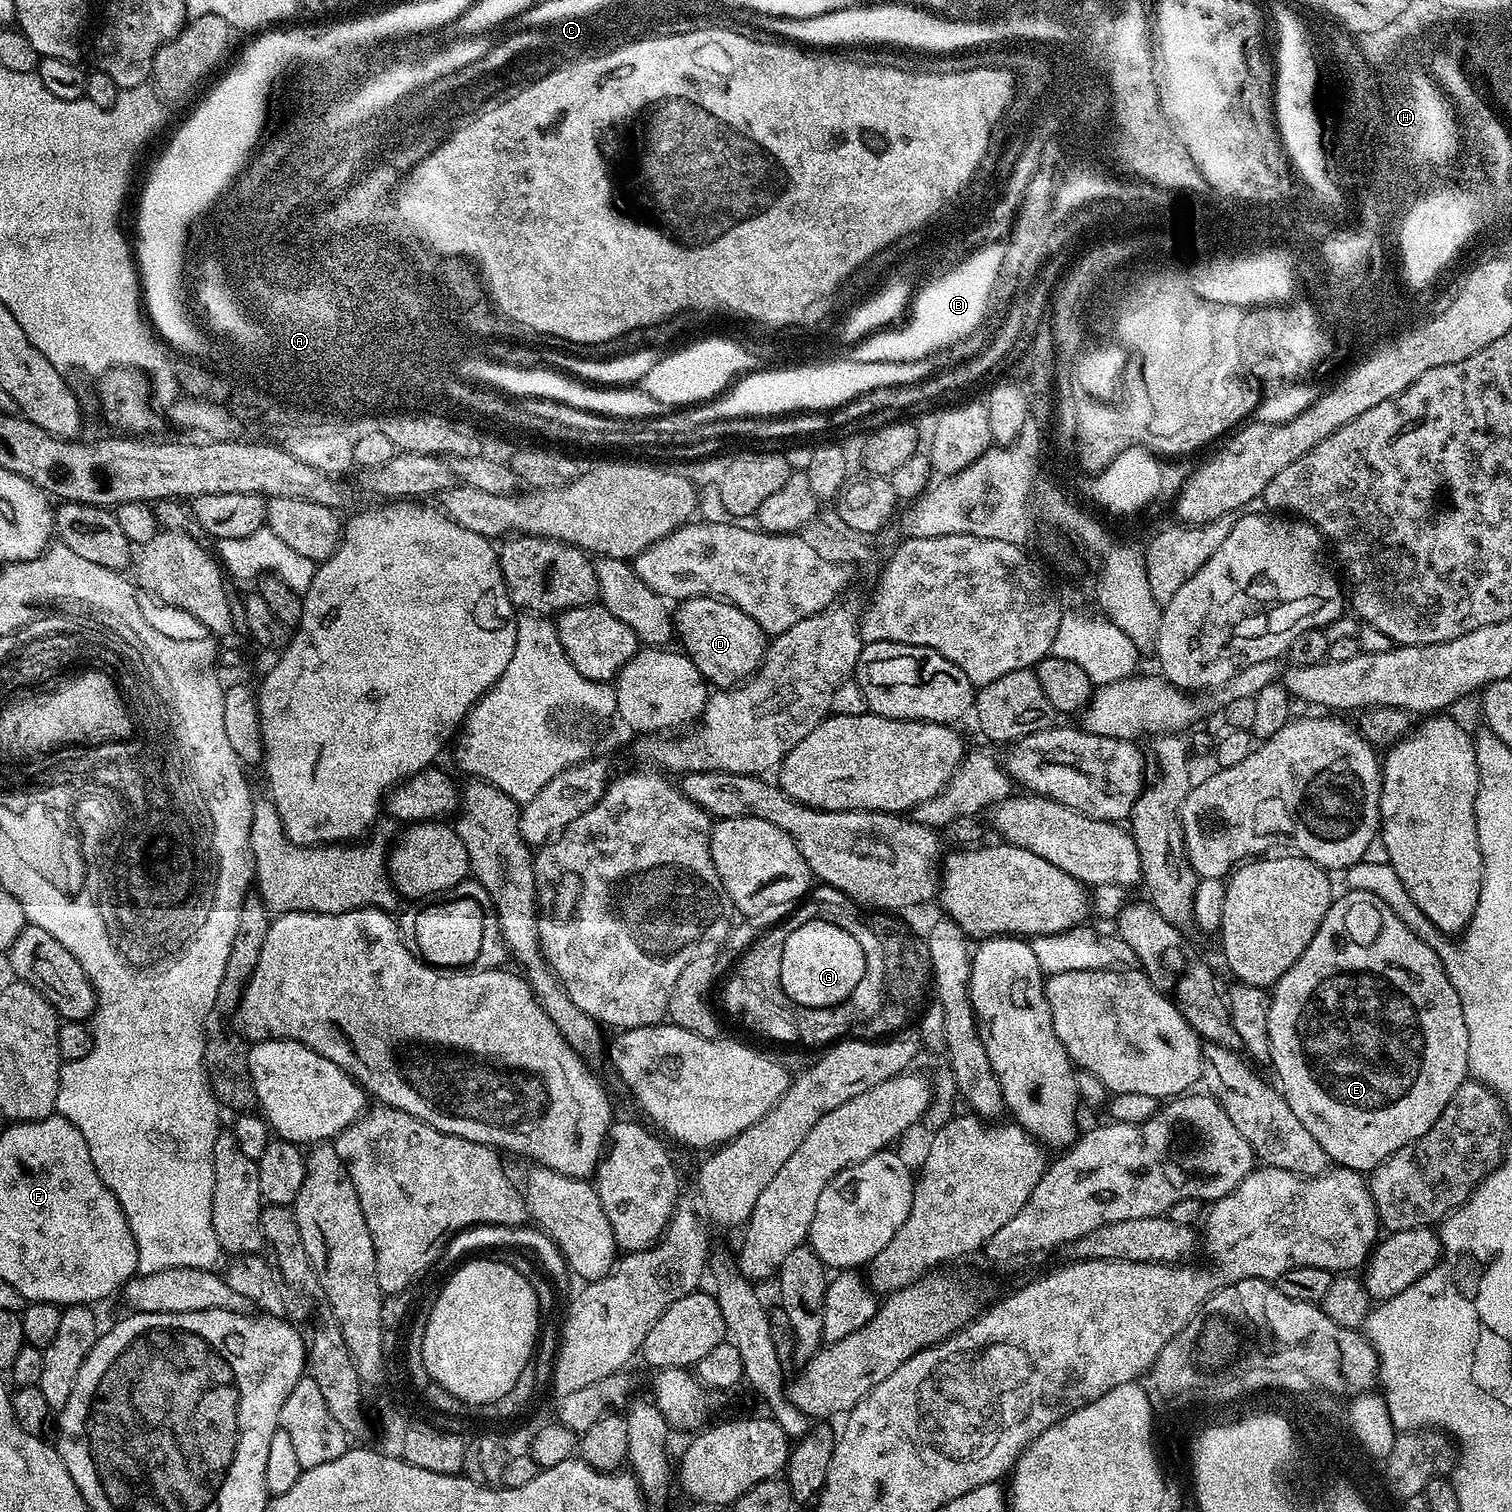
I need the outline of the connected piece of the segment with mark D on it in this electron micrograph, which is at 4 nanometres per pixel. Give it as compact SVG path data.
M692 596L679 601L674 608L674 632L678 640L680 636L679 647L684 655L698 666L705 681L717 689L734 688L747 680L760 667L770 643L750 614L742 614L738 606L714 596Z

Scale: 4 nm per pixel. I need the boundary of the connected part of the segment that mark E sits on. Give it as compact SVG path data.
M1348 890L1345 893L1345 896L1337 895L1333 899L1330 910L1326 910L1326 918L1322 918L1322 926L1318 926L1318 934L1314 934L1310 946L1306 946L1306 950L1298 958L1298 962L1294 962L1294 966L1290 966L1290 970L1286 970L1286 974L1282 974L1282 978L1271 989L1270 1050L1272 1051L1272 1062L1270 1068L1271 1071L1276 1071L1276 1076L1280 1079L1280 1084L1278 1083L1280 1095L1284 1097L1284 1101L1288 1103L1290 1110L1294 1110L1298 1122L1302 1122L1302 1126L1306 1126L1306 1130L1310 1130L1310 1134L1318 1142L1318 1146L1322 1146L1322 1150L1326 1150L1329 1161L1341 1168L1349 1168L1361 1174L1368 1174L1371 1173L1372 1169L1378 1167L1383 1160L1390 1158L1390 1154L1394 1154L1394 1150L1402 1150L1402 1146L1414 1142L1414 1138L1422 1138L1422 1134L1426 1134L1426 1130L1430 1130L1430 1126L1434 1126L1434 1122L1438 1122L1438 1114L1442 1114L1442 1110L1446 1110L1446 1102L1450 1102L1450 1098L1454 1098L1454 1090L1458 1090L1458 1086L1462 1086L1469 1075L1468 1031L1462 1014L1462 1002L1433 948L1426 942L1422 942L1422 938L1418 938L1418 934L1414 934L1414 930L1410 930L1406 926L1406 922L1402 922L1402 918L1398 918L1398 914L1394 914L1394 910L1390 910L1390 906L1386 906L1386 902L1382 902L1382 898L1378 898L1369 892Z

